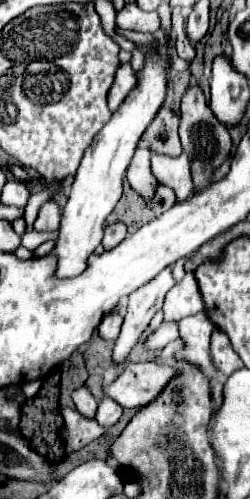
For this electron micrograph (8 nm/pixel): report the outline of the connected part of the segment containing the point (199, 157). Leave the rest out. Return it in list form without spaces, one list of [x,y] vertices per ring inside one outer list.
[[[199,85],[187,87],[187,91],[183,93],[179,137],[181,137],[181,143],[183,143],[183,151],[187,151],[189,161],[191,161],[193,183],[197,183],[197,189],[203,189],[203,187],[211,185],[211,175],[213,175],[211,165],[221,165],[225,161],[223,151],[231,149],[231,137],[229,137],[227,127],[213,115],[213,111],[207,105],[207,99],[205,99]]]

